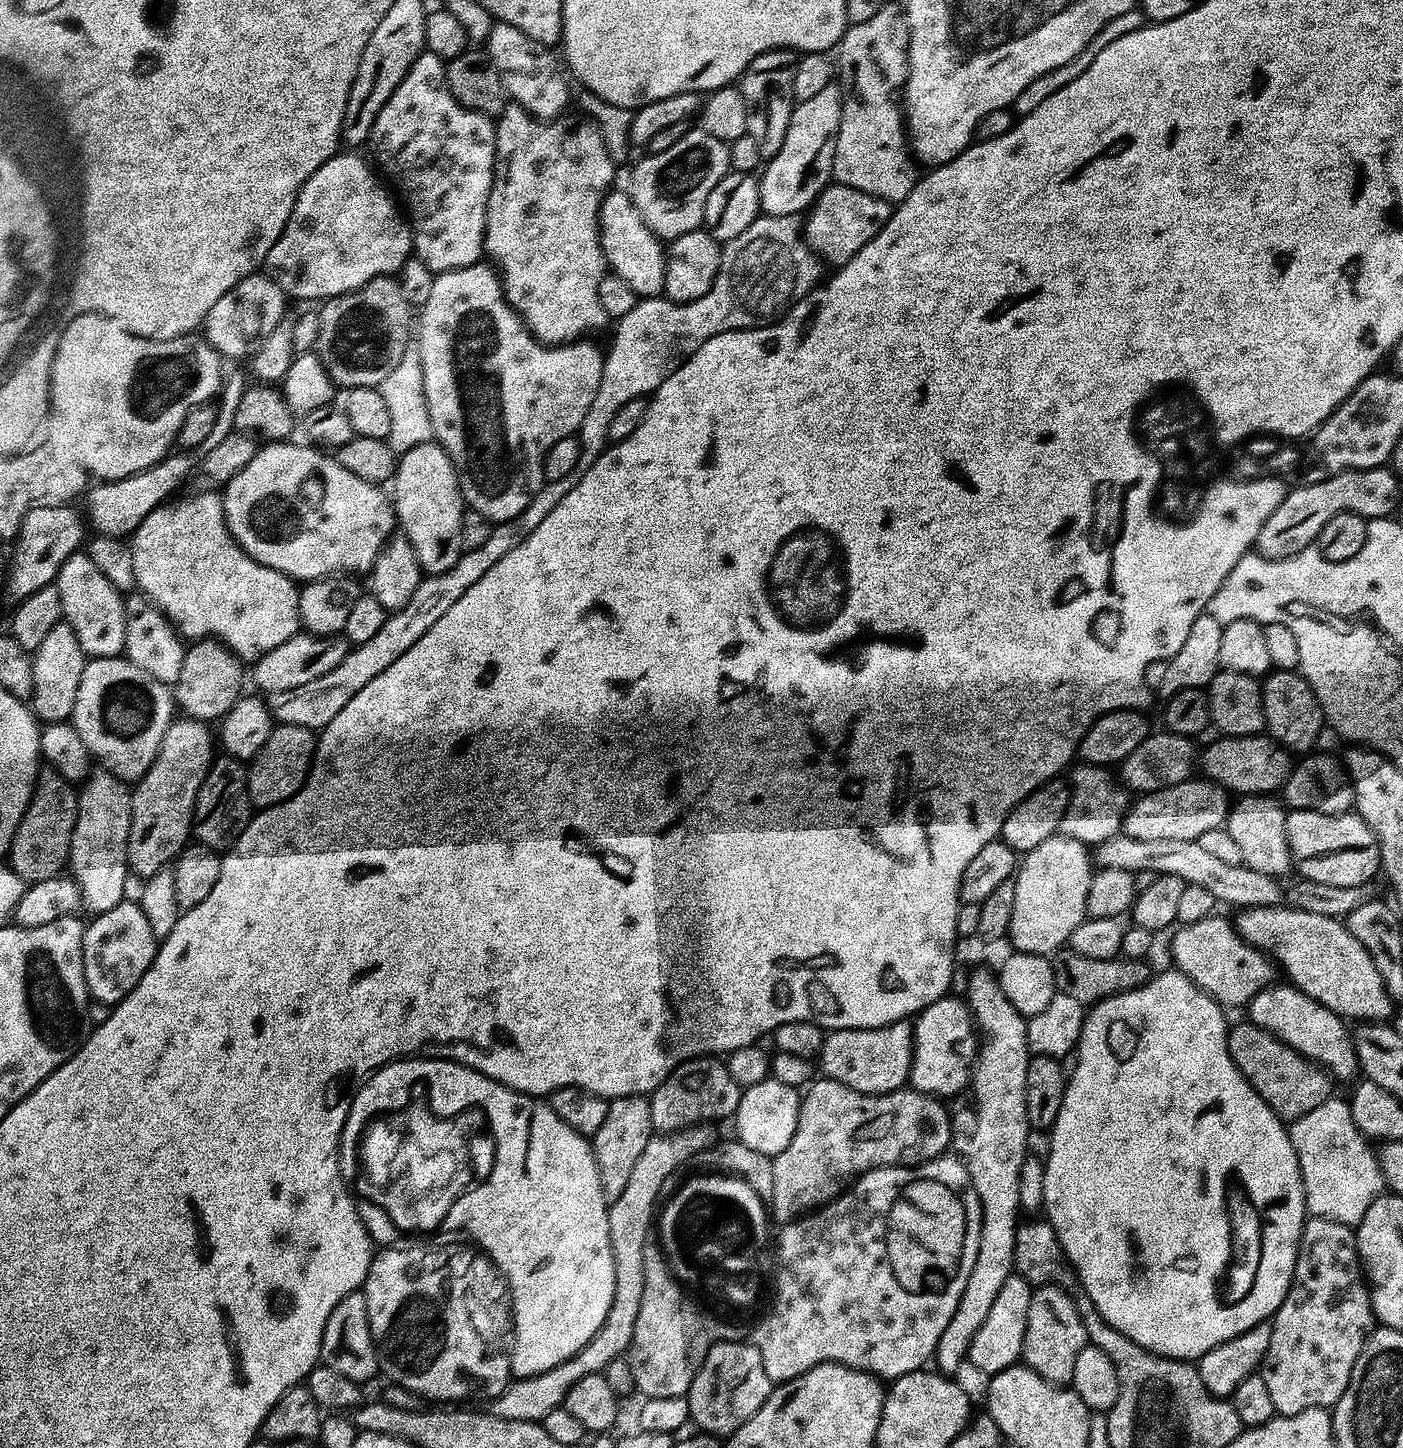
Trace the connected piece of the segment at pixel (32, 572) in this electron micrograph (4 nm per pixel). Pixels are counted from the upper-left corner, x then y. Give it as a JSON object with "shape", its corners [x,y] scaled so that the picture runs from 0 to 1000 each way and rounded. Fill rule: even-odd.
{"shape":[[[31,347],[19,352],[15,359],[14,367],[10,371],[11,379],[6,390],[6,409],[9,415],[19,414],[24,407],[39,401],[41,394],[47,385],[52,384],[61,375],[61,359],[48,347],[32,348]],[[58,375],[58,376],[57,376]]]}

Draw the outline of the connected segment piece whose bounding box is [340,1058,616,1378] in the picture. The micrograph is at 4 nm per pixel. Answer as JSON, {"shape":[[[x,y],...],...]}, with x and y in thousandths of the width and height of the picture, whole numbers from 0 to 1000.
{"shape":[[[283,731],[274,735],[273,738],[269,738],[254,752],[254,756],[251,758],[251,763],[248,767],[248,771],[245,776],[245,782],[242,785],[242,798],[251,798],[251,790],[252,790],[254,782],[255,782],[255,779],[257,779],[257,776],[259,775],[259,773],[265,770],[265,768],[268,768],[268,766],[282,765],[283,763],[288,762],[289,755],[291,754],[291,749],[293,748],[293,745],[299,743],[302,743],[303,746],[305,746],[305,751],[306,752],[305,765],[307,769],[322,768],[322,757],[338,757],[339,761],[344,762],[347,778],[349,780],[349,784],[354,790],[351,807],[349,808],[347,813],[343,814],[335,823],[329,825],[329,827],[326,828],[326,831],[318,841],[316,849],[321,851],[323,848],[331,848],[340,856],[339,858],[341,860],[345,867],[353,873],[354,878],[359,882],[361,886],[365,901],[365,914],[366,915],[366,925],[364,934],[366,951],[370,952],[371,950],[386,949],[389,946],[403,941],[409,935],[412,935],[412,932],[415,932],[418,930],[418,927],[421,927],[421,924],[423,924],[423,921],[426,921],[429,913],[432,913],[432,907],[435,905],[438,896],[438,885],[439,883],[438,883],[438,866],[435,863],[435,852],[433,852],[433,831],[431,828],[431,823],[428,818],[428,811],[425,807],[425,800],[422,796],[422,791],[417,785],[412,784],[409,780],[406,780],[406,778],[403,778],[403,775],[401,775],[401,772],[398,772],[398,769],[395,769],[395,767],[392,767],[392,764],[387,759],[377,757],[376,754],[367,754],[365,751],[356,749],[354,746],[350,746],[346,742],[334,738],[331,735],[326,735],[324,732],[314,732],[313,731]]]}

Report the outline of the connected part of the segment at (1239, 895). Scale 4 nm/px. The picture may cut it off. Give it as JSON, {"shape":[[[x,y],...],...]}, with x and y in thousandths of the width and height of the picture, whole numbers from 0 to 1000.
{"shape":[[[799,576],[780,584],[780,594],[783,599],[805,601],[808,604],[814,601],[823,601],[827,605],[839,605],[842,606],[845,610],[857,612],[862,617],[865,617],[867,625],[872,626],[872,624],[876,624],[878,628],[909,627],[916,624],[915,613],[912,611],[914,610],[910,606],[900,604],[897,601],[888,599],[886,596],[882,598],[874,598],[874,595],[868,595],[868,593],[865,593],[857,584],[854,584],[852,580],[833,581],[832,579],[828,579],[828,581],[811,581],[810,580],[805,580],[803,577]]]}

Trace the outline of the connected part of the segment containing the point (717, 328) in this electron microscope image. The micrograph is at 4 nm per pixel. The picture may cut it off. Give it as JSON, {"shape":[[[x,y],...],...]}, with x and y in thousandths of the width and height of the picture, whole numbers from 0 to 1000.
{"shape":[[[542,148],[537,153],[535,153],[535,156],[532,156],[532,159],[529,159],[529,162],[526,162],[526,164],[515,166],[513,173],[513,189],[509,192],[509,198],[506,198],[506,200],[500,206],[491,210],[482,210],[475,206],[454,206],[452,214],[449,214],[449,217],[446,217],[443,221],[438,222],[439,230],[436,232],[436,238],[432,240],[429,264],[426,264],[426,272],[423,272],[423,278],[421,278],[421,283],[418,283],[418,289],[415,289],[412,299],[413,316],[411,325],[403,327],[403,330],[390,332],[383,338],[378,349],[372,352],[372,355],[356,360],[346,374],[340,379],[329,381],[326,388],[324,388],[321,394],[309,398],[303,397],[298,407],[295,407],[292,412],[292,416],[289,416],[289,419],[282,423],[274,425],[275,427],[269,432],[268,437],[261,440],[254,448],[253,445],[248,450],[247,454],[244,454],[244,457],[241,457],[241,460],[238,460],[235,465],[230,465],[230,468],[224,468],[224,471],[218,471],[218,474],[212,474],[210,477],[193,479],[190,485],[195,498],[197,500],[212,500],[223,504],[230,504],[237,498],[238,493],[241,493],[241,490],[244,490],[244,488],[247,488],[247,485],[249,485],[249,482],[252,482],[252,479],[255,479],[255,477],[261,474],[261,471],[269,468],[269,465],[272,465],[275,460],[284,457],[284,454],[287,454],[287,452],[289,452],[289,449],[292,449],[292,446],[295,446],[295,443],[298,443],[298,441],[301,441],[301,438],[304,438],[304,435],[306,435],[306,432],[309,432],[309,430],[312,430],[312,427],[315,427],[315,424],[318,424],[318,421],[321,421],[321,419],[324,419],[324,416],[326,416],[326,413],[329,413],[329,410],[332,410],[332,407],[335,407],[335,405],[338,405],[338,402],[344,399],[344,396],[351,393],[357,385],[361,385],[361,383],[364,383],[366,377],[372,377],[372,374],[375,374],[375,372],[381,369],[381,363],[384,363],[389,358],[389,355],[392,355],[392,352],[395,352],[395,349],[398,349],[398,347],[401,347],[401,344],[403,344],[403,341],[409,338],[414,327],[434,309],[433,295],[442,281],[446,280],[446,278],[450,276],[464,274],[468,268],[472,267],[472,264],[475,264],[475,261],[478,261],[478,258],[480,258],[480,256],[483,256],[483,253],[486,253],[488,249],[506,233],[515,229],[528,229],[530,227],[544,227],[545,224],[555,221],[567,209],[569,205],[576,204],[582,198],[585,193],[584,185],[586,186],[586,180],[581,174],[576,172],[571,153],[568,150]]]}

